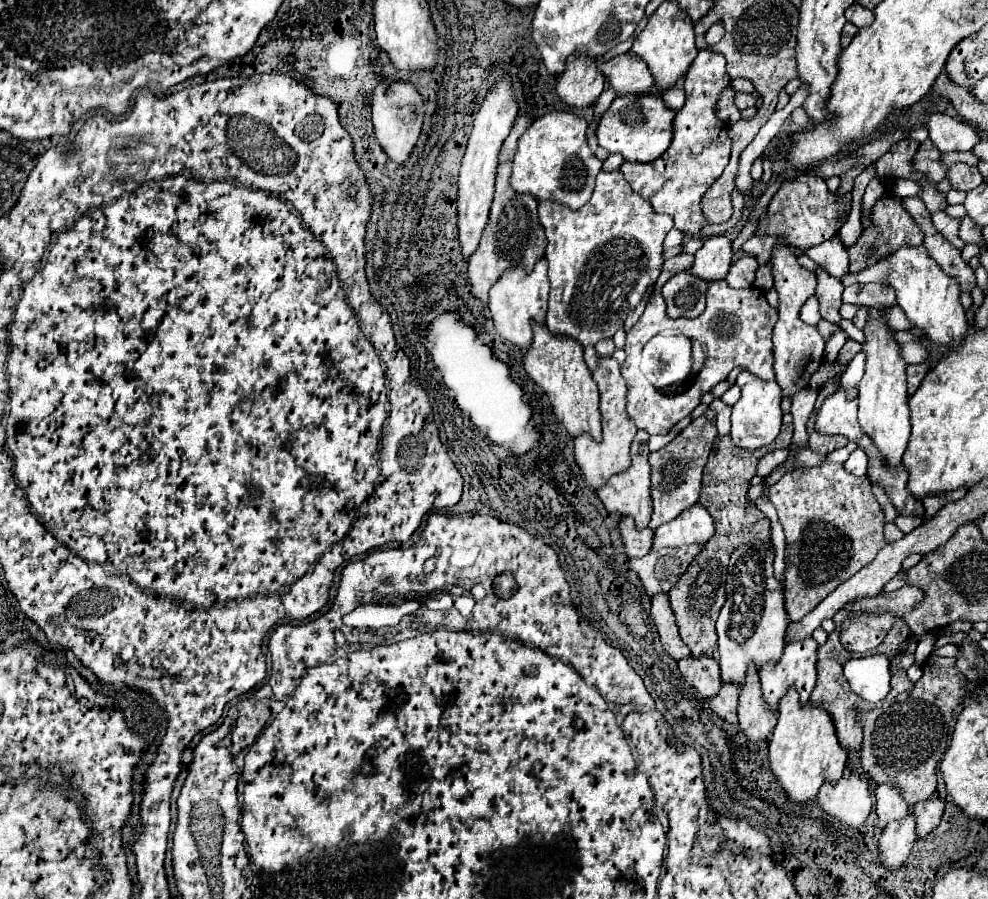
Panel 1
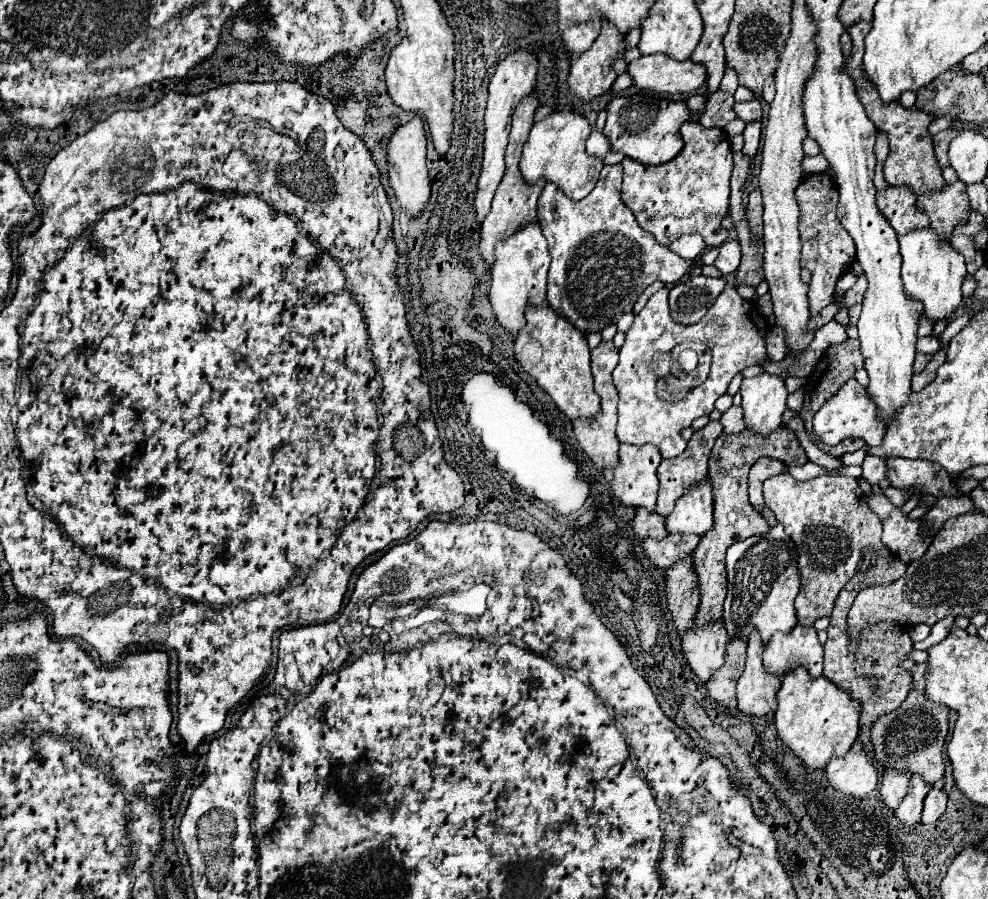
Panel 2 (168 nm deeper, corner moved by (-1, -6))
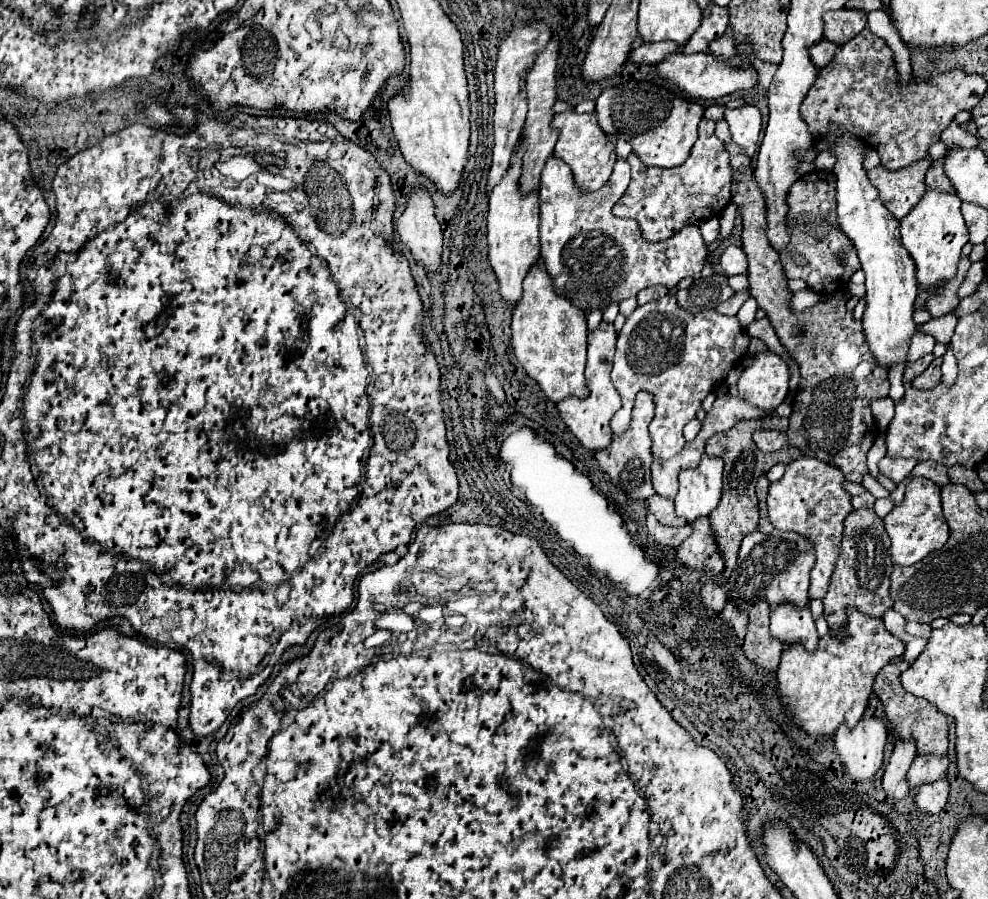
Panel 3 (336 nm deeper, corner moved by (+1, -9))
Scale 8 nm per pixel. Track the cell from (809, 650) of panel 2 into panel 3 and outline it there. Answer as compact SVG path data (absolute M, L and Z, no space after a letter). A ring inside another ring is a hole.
M781 603L771 611L771 635L781 639L785 647L789 643L803 643L809 651L815 651L819 641L811 609L799 609L793 603Z

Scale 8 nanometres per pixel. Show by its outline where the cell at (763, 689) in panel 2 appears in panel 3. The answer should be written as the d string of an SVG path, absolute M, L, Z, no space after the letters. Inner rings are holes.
M757 601L755 605L749 607L749 627L747 627L743 651L747 659L753 661L755 665L775 671L783 651L783 643L777 637L771 637L769 615L771 609L767 601Z

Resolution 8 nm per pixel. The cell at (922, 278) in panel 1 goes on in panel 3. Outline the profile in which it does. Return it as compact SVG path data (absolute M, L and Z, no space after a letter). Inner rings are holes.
M927 189L911 209L911 215L901 219L901 239L917 265L917 283L921 289L937 287L941 281L955 277L961 249L969 241L961 215L961 199L955 193Z

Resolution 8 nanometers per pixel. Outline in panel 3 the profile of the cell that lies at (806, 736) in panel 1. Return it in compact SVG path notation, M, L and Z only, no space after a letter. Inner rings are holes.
M847 607L843 635L843 639L837 639L827 633L819 639L813 653L801 643L793 643L783 651L779 661L777 679L781 701L791 709L795 723L813 737L831 737L841 723L853 727L863 717L877 673L905 651L905 643L891 635L881 619L865 615L855 607Z

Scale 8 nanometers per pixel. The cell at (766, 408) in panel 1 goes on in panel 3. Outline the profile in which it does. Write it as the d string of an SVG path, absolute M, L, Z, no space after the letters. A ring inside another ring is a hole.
M769 349L755 353L753 363L743 369L737 387L747 403L775 411L789 391L789 365Z

